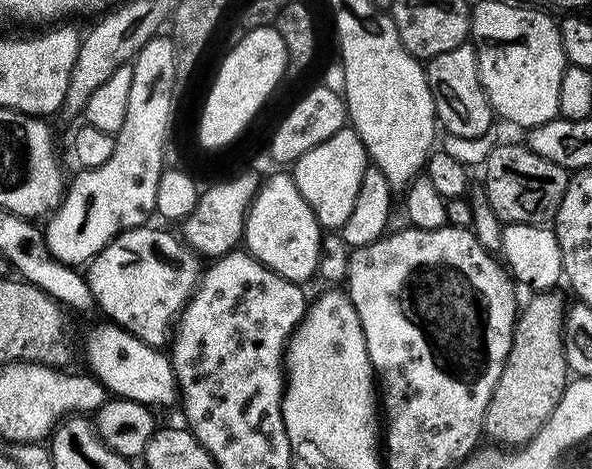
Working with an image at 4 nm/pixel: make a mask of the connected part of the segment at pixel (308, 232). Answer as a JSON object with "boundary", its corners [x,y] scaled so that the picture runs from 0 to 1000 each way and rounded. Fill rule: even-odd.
{"boundary":[[[473,367],[444,386],[416,461],[410,514],[422,544],[483,597],[512,608],[535,586],[542,505],[542,478],[507,414],[495,373]]]}

